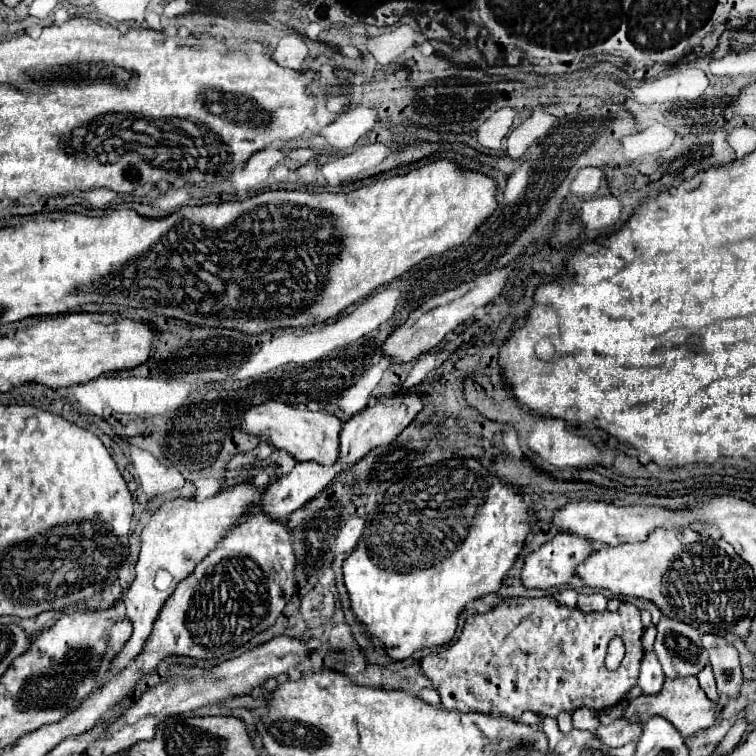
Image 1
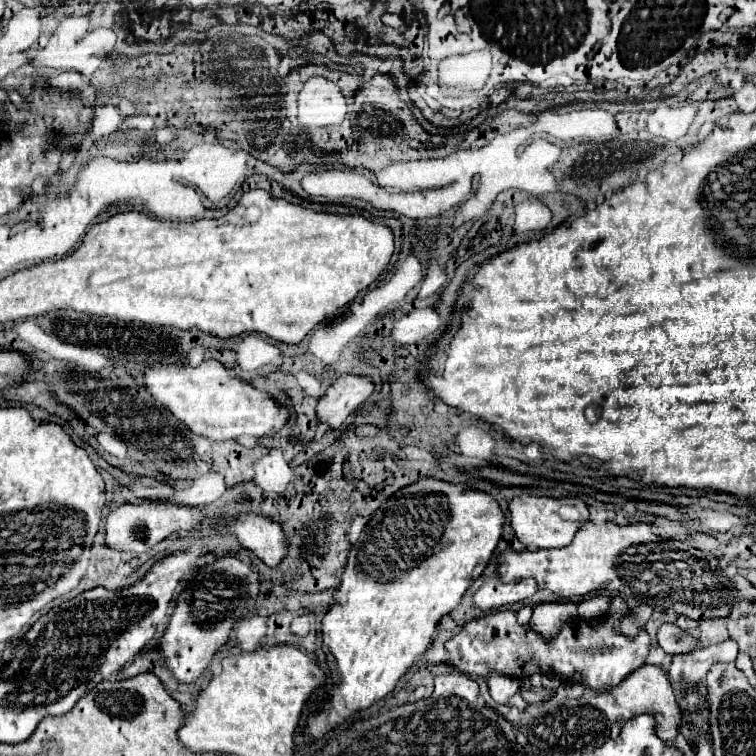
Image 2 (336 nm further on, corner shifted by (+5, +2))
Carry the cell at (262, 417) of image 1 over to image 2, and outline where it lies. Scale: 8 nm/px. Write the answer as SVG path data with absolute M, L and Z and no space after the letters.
M204 359L198 367L190 363L148 365L144 369L144 389L190 431L210 441L226 441L240 435L262 437L282 429L290 417L288 411L274 403L264 391L238 379L216 359Z

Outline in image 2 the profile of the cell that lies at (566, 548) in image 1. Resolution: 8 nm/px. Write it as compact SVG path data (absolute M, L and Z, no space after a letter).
M496 575L488 577L484 585L472 597L474 607L478 609L498 609L512 603L522 603L538 591L534 579L518 579L512 583L500 583Z

